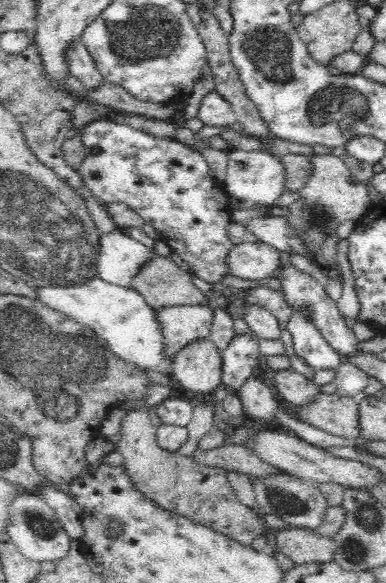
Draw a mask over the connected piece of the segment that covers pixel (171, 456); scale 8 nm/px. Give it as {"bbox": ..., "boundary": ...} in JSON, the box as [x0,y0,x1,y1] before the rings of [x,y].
{"bbox":[113,407,267,547],"boundary":[[[143,407],[129,409],[121,419],[119,441],[113,447],[123,455],[125,459],[123,465],[127,467],[127,475],[131,477],[135,489],[145,493],[165,511],[191,517],[195,523],[207,525],[227,535],[229,539],[235,539],[251,547],[253,539],[257,539],[261,531],[267,531],[265,521],[239,503],[237,493],[229,487],[225,479],[225,469],[207,467],[195,463],[191,457],[161,449],[157,443],[157,427],[153,427],[149,413],[151,409],[143,409]]]}

